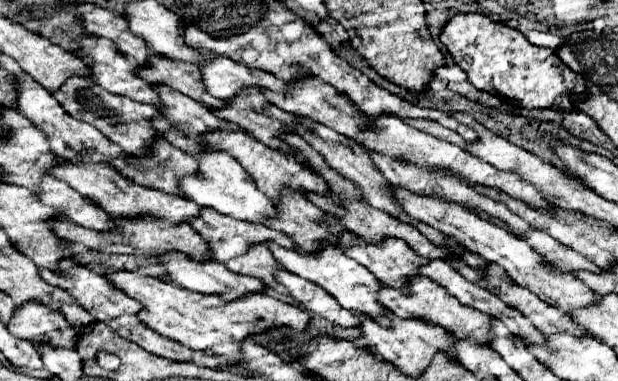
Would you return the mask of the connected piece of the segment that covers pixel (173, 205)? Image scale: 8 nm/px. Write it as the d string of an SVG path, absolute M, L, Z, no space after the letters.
M59 161L51 167L51 175L59 181L65 181L71 185L77 193L83 197L89 197L99 207L103 207L111 217L135 217L141 213L151 213L155 217L163 217L169 221L169 225L181 225L189 221L191 217L199 215L199 205L195 205L189 199L183 199L179 195L169 195L159 189L151 189L145 185L139 185L127 177L123 177L115 167L111 165L83 165L83 161Z

